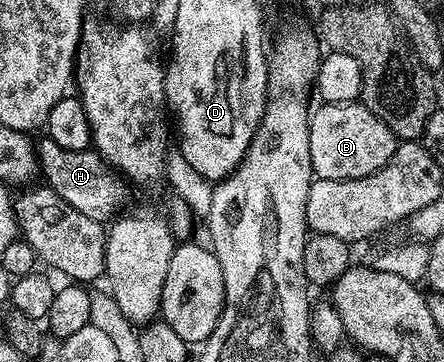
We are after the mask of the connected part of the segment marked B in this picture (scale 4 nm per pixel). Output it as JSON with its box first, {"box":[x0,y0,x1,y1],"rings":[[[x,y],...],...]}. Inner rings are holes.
{"box":[310,102,400,180],"rings":[[[322,102],[318,106],[318,109],[313,109],[310,112],[310,165],[317,179],[351,180],[352,178],[364,178],[368,174],[380,170],[392,158],[392,154],[400,143],[398,137],[363,103],[328,104]]]}

